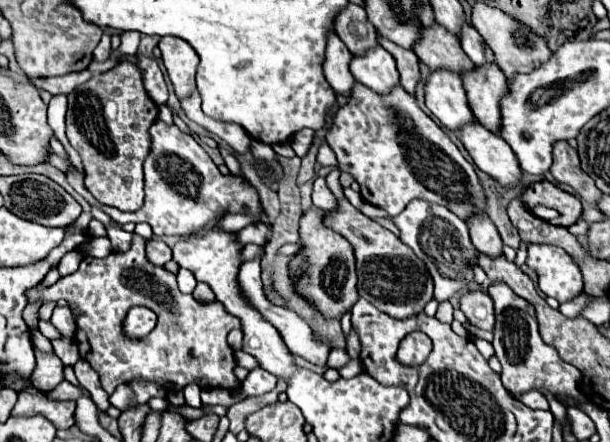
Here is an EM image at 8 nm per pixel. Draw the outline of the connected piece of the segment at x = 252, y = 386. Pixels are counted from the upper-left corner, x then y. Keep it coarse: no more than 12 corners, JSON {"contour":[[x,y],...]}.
{"contour":[[255,368],[241,382],[247,396],[261,396],[275,388],[277,378]]}

